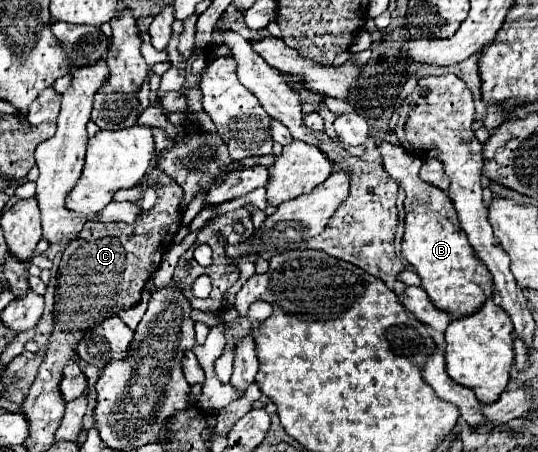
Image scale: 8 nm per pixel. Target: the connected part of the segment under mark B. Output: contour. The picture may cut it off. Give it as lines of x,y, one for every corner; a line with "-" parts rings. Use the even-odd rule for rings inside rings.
382,141
378,145
384,169
398,181
406,193
406,229
402,239
402,257
420,275
422,289
428,293
434,307
450,313
454,319
478,311
482,303
492,295
492,275
486,265
478,259
476,251
470,247
466,233
462,231
454,205
446,193
438,187
424,183
418,175
422,161
408,155
402,147

